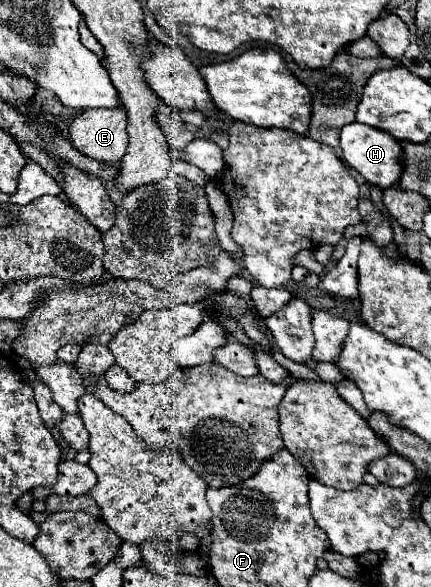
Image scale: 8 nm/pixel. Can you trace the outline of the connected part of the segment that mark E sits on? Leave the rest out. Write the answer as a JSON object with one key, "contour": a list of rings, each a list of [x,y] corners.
{"contour":[[[93,108],[93,110],[83,110],[71,124],[71,144],[85,156],[97,160],[97,162],[109,162],[115,164],[125,156],[125,148],[129,144],[127,136],[127,114],[125,108]]]}

